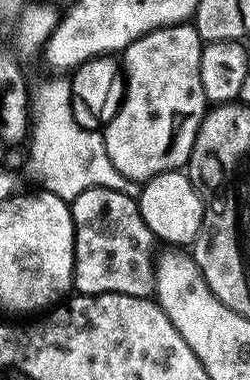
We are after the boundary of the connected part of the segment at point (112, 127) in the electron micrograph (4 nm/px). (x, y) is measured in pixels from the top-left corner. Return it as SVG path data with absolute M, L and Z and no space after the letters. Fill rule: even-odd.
M135 75L135 91L123 91L120 109L103 127L112 165L123 177L138 181L148 181L164 171L184 168L206 110L205 94L197 91L197 83L163 83L149 91L145 85L141 87L137 83Z

